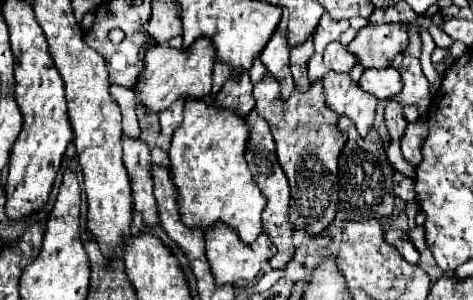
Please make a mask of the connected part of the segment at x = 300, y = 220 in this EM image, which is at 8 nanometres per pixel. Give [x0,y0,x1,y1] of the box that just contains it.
[253,73,345,235]

